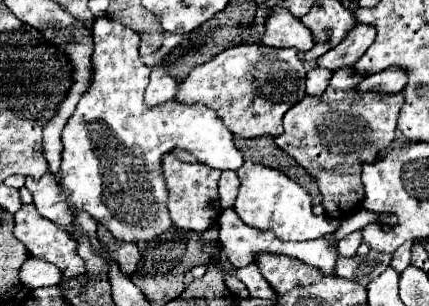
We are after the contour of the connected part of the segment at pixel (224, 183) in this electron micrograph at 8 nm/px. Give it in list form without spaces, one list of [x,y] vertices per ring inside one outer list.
[[[224,170],[219,180],[219,200],[221,208],[231,208],[233,200],[237,198],[237,188],[239,188],[239,178],[233,170]]]

